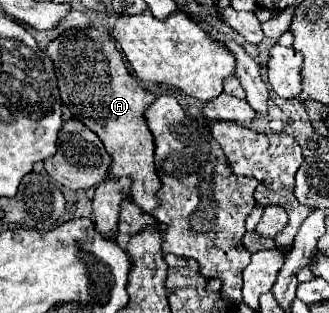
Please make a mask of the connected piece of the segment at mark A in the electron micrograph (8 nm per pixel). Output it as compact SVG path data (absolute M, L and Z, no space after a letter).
M103 26L65 30L47 44L47 54L55 64L63 104L101 138L107 154L113 158L111 176L131 178L131 200L139 204L143 212L151 212L157 206L155 192L159 188L159 176L153 164L155 140L145 120L145 108L149 108L157 96L147 92L139 80L129 74L121 52Z

